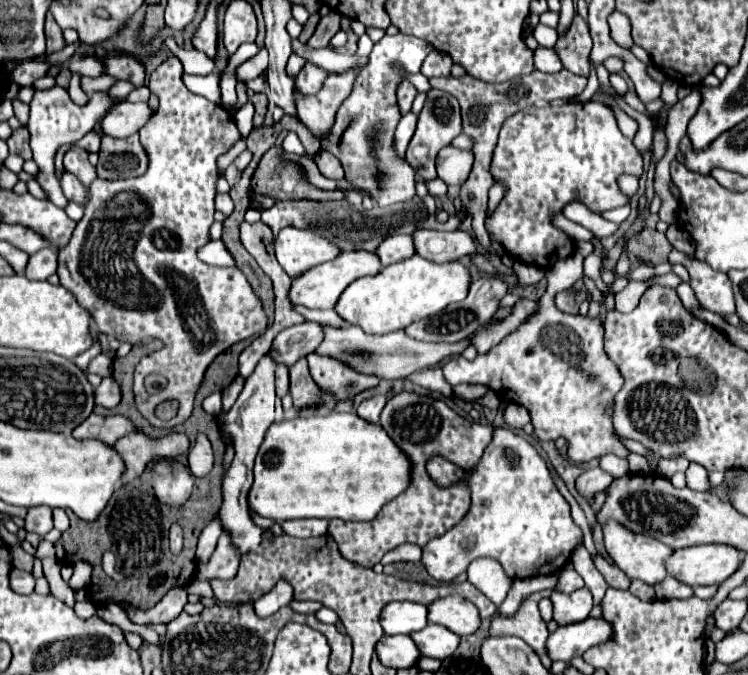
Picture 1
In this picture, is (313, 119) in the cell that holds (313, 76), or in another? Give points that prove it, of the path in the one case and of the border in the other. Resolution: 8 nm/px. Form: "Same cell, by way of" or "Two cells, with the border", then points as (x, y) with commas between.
Two cells, with the border (298, 97), (317, 95), (320, 92), (320, 89), (322, 89), (324, 81), (327, 80), (327, 78), (332, 73)

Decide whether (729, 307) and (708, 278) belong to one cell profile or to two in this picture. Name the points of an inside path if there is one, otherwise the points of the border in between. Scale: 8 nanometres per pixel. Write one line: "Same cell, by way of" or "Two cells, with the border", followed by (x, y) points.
Same cell, by way of (723, 290)

